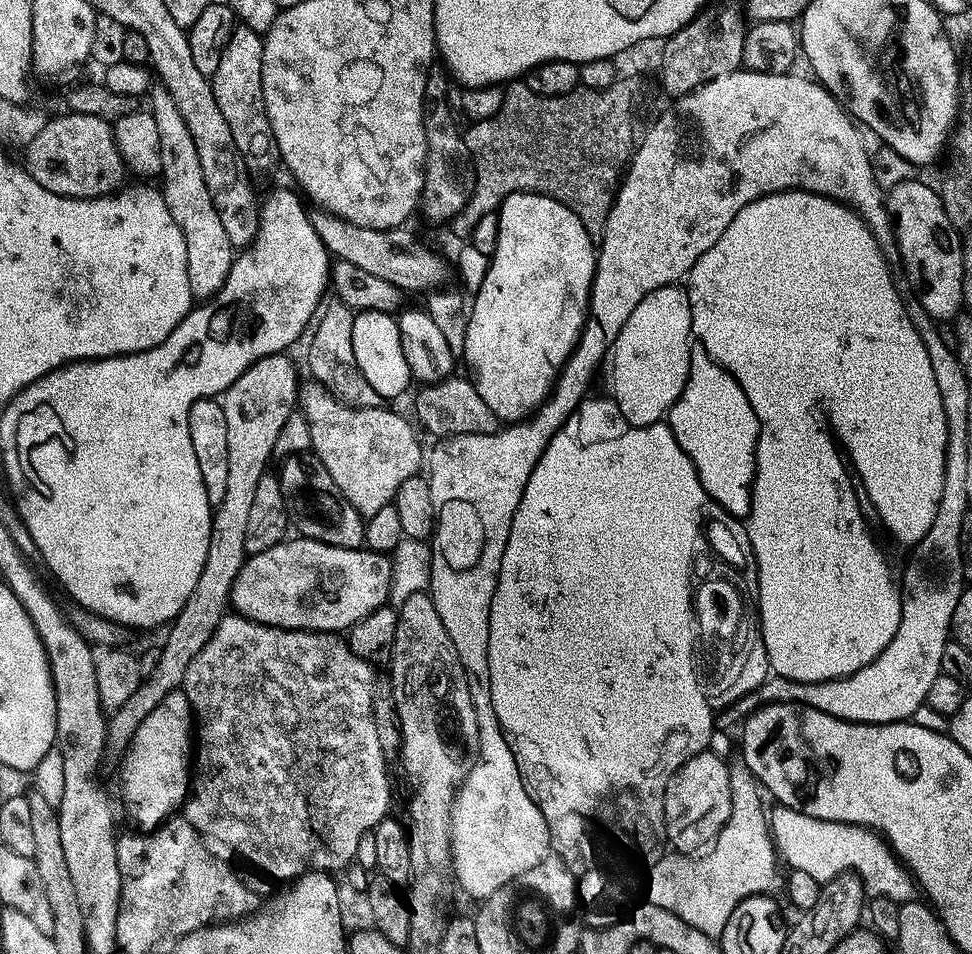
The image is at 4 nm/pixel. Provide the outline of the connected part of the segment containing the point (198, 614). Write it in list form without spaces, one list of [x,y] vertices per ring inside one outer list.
[[[281,354],[259,360],[222,397],[228,439],[228,477],[224,500],[215,509],[212,518],[210,554],[206,554],[206,566],[202,570],[202,578],[198,578],[198,586],[194,586],[194,594],[190,594],[183,610],[167,629],[168,637],[164,640],[164,649],[158,652],[156,671],[143,679],[134,696],[121,709],[107,717],[109,753],[127,753],[142,722],[146,722],[146,718],[150,718],[161,702],[170,698],[170,694],[183,689],[194,658],[206,650],[210,638],[214,638],[218,626],[229,615],[232,587],[244,569],[245,560],[249,559],[246,529],[250,527],[250,506],[254,506],[254,494],[265,479],[268,463],[276,456],[276,443],[278,438],[282,438],[282,429],[298,408],[302,380],[296,377],[296,368],[288,358]]]

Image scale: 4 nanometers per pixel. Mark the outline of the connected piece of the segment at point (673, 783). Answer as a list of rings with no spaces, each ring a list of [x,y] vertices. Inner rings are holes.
[[[705,750],[682,766],[670,780],[664,799],[664,821],[667,841],[679,855],[695,857],[715,847],[733,812],[731,765],[723,758]],[[692,856],[692,857],[691,857]]]

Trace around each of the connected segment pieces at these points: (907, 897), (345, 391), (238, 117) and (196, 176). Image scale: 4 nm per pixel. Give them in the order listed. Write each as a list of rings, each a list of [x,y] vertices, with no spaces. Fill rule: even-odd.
[[[783,806],[773,807],[770,812],[772,840],[776,843],[779,857],[791,865],[792,872],[801,871],[810,874],[823,886],[831,880],[842,876],[855,874],[864,884],[864,891],[869,897],[892,899],[896,904],[911,904],[912,888],[914,892],[914,877],[900,863],[895,852],[888,847],[888,841],[883,835],[877,834],[871,828],[859,828],[853,824],[838,822],[822,822],[818,818],[803,816],[793,808]]]
[[[339,298],[331,300],[325,305],[317,321],[314,330],[316,334],[308,352],[308,366],[313,374],[311,377],[323,385],[336,400],[342,401],[347,406],[360,409],[383,407],[383,396],[366,380],[355,357],[353,328],[357,313]]]
[[[240,26],[237,27],[229,40],[229,45],[222,54],[222,62],[218,67],[216,76],[211,77],[214,98],[218,98],[218,107],[222,114],[226,114],[226,122],[230,125],[230,134],[234,134],[234,142],[240,151],[240,157],[244,159],[244,165],[253,177],[268,176],[277,167],[281,167],[278,142],[274,138],[274,130],[270,126],[270,118],[266,114],[266,98],[262,86],[262,62],[264,61],[264,42],[262,36],[254,30]]]
[[[163,86],[151,89],[152,105],[150,111],[154,122],[158,122],[158,135],[162,137],[162,170],[160,176],[164,185],[162,191],[166,198],[166,206],[170,206],[170,214],[174,222],[178,222],[178,230],[186,238],[186,262],[190,270],[190,290],[197,301],[207,302],[217,296],[226,284],[226,278],[230,278],[234,249],[226,229],[222,226],[222,218],[218,218],[218,210],[214,207],[214,198],[210,198],[210,186],[206,186],[206,173],[202,170],[202,158],[198,158],[198,146],[194,146],[194,137],[186,126],[186,118],[178,110],[174,100],[174,94],[168,92]]]

